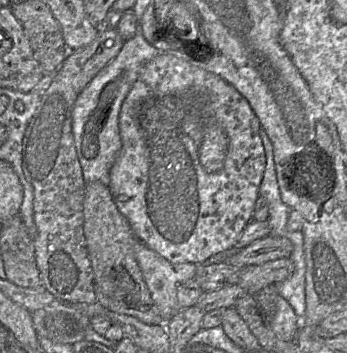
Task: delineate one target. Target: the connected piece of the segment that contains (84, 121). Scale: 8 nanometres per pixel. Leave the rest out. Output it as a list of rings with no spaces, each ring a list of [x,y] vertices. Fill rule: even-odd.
[[[137,32],[133,38],[124,43],[115,59],[101,69],[78,96],[72,111],[71,127],[86,184],[99,181],[109,187],[111,182],[110,169],[122,148],[119,131],[119,116],[122,103],[137,81],[144,64],[160,53],[140,32]],[[91,135],[97,135],[98,154],[96,157],[88,159],[82,153],[82,144],[84,138],[90,138]]]

